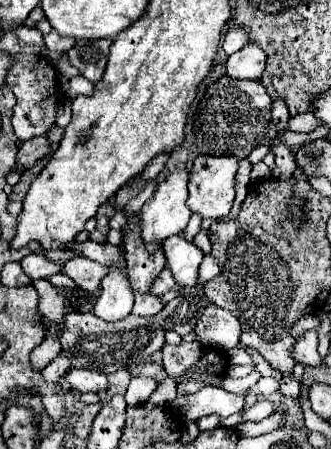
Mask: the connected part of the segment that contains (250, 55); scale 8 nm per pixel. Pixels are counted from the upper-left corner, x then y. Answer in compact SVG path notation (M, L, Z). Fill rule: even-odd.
M246 44L242 50L234 52L228 58L228 76L230 78L248 78L248 80L260 80L266 66L266 54L260 46Z

